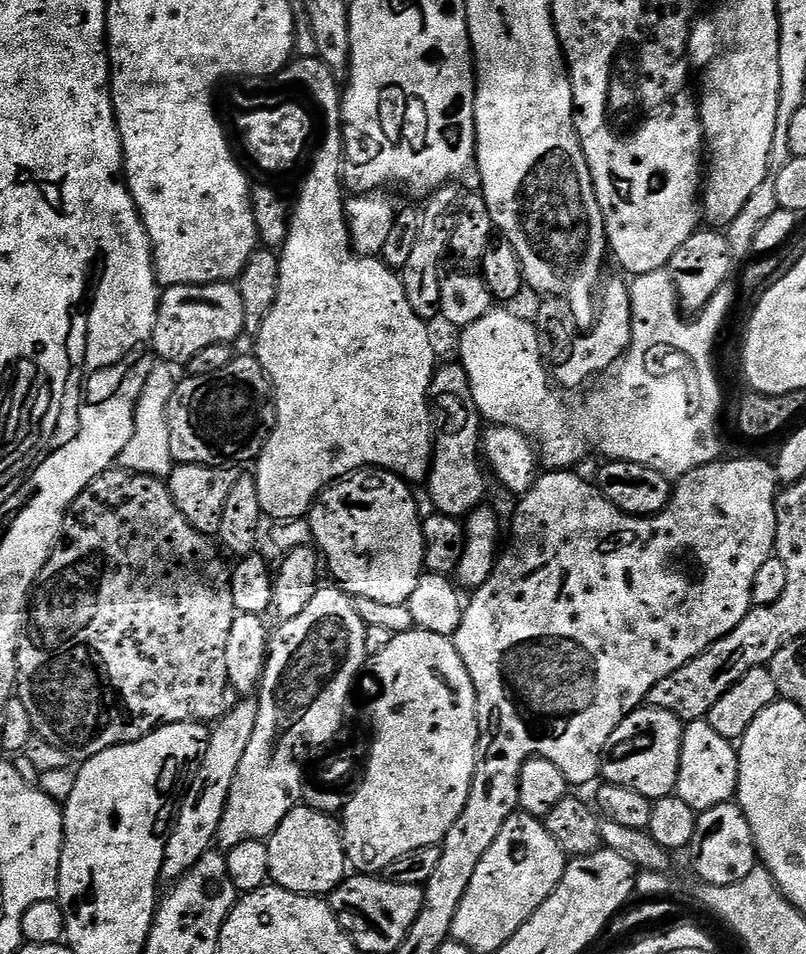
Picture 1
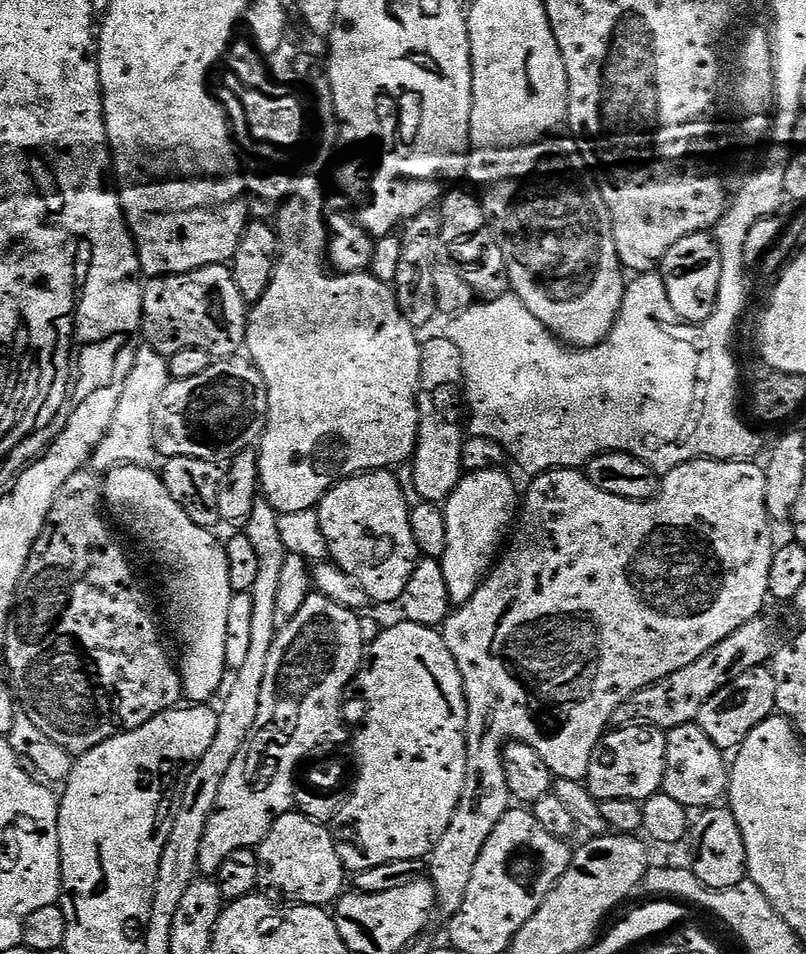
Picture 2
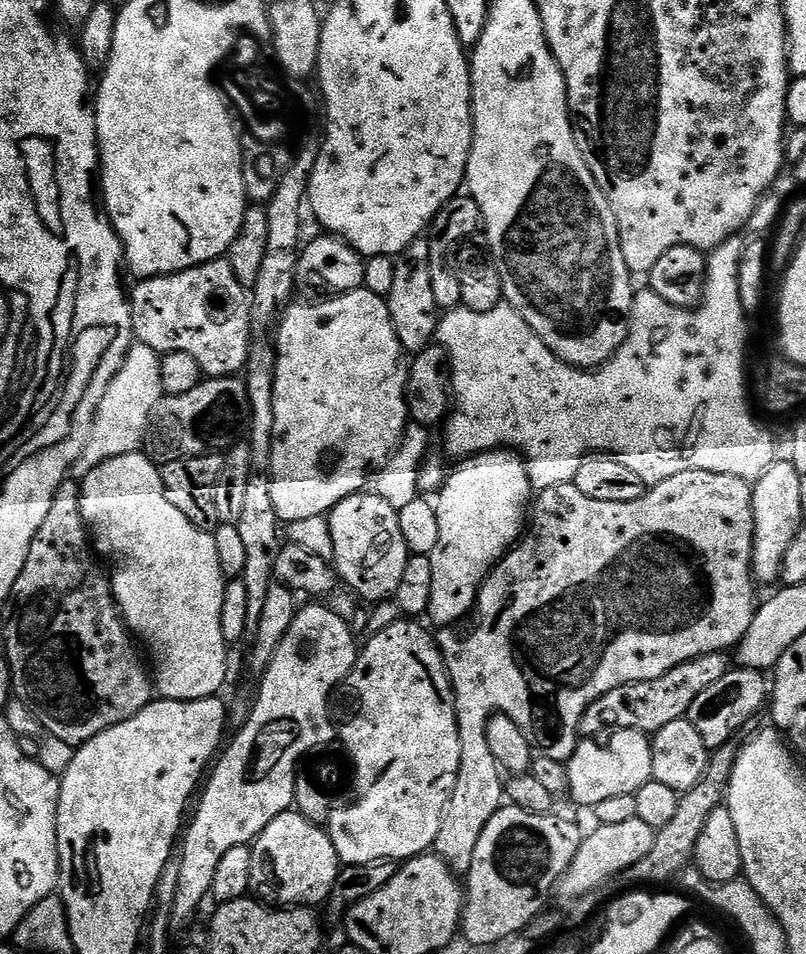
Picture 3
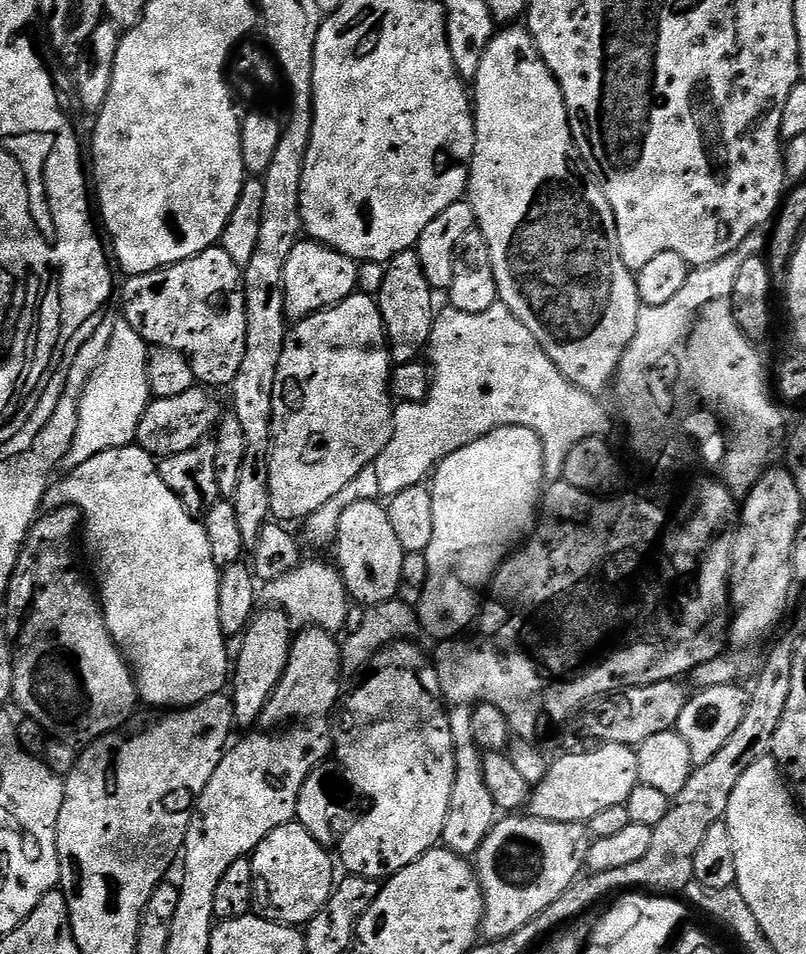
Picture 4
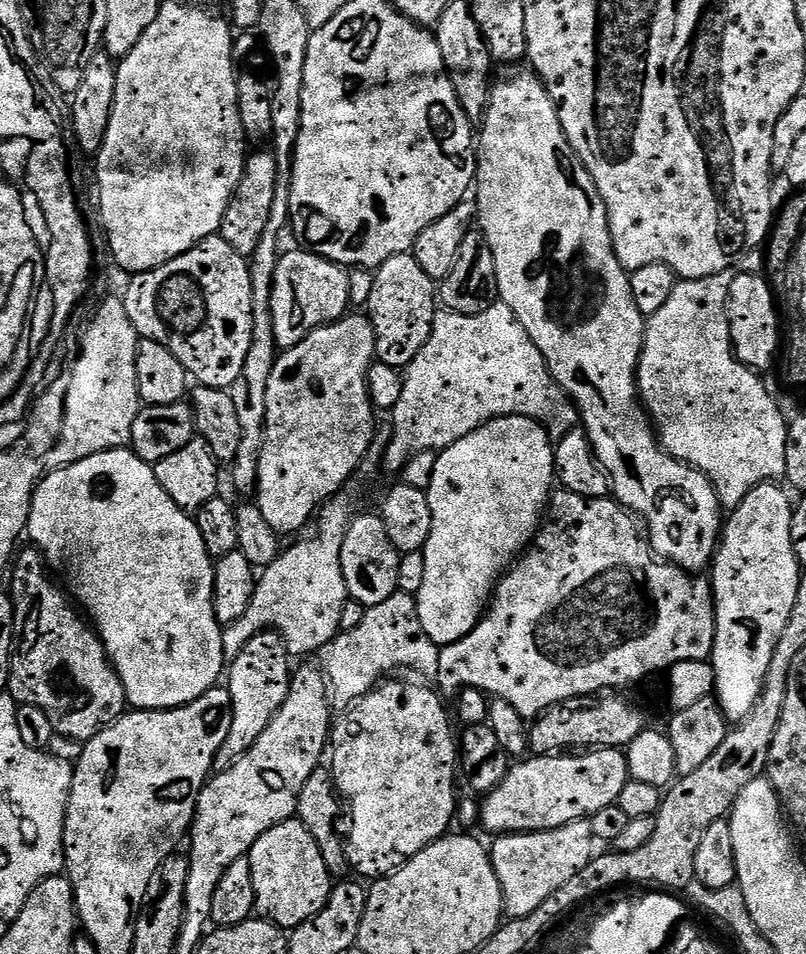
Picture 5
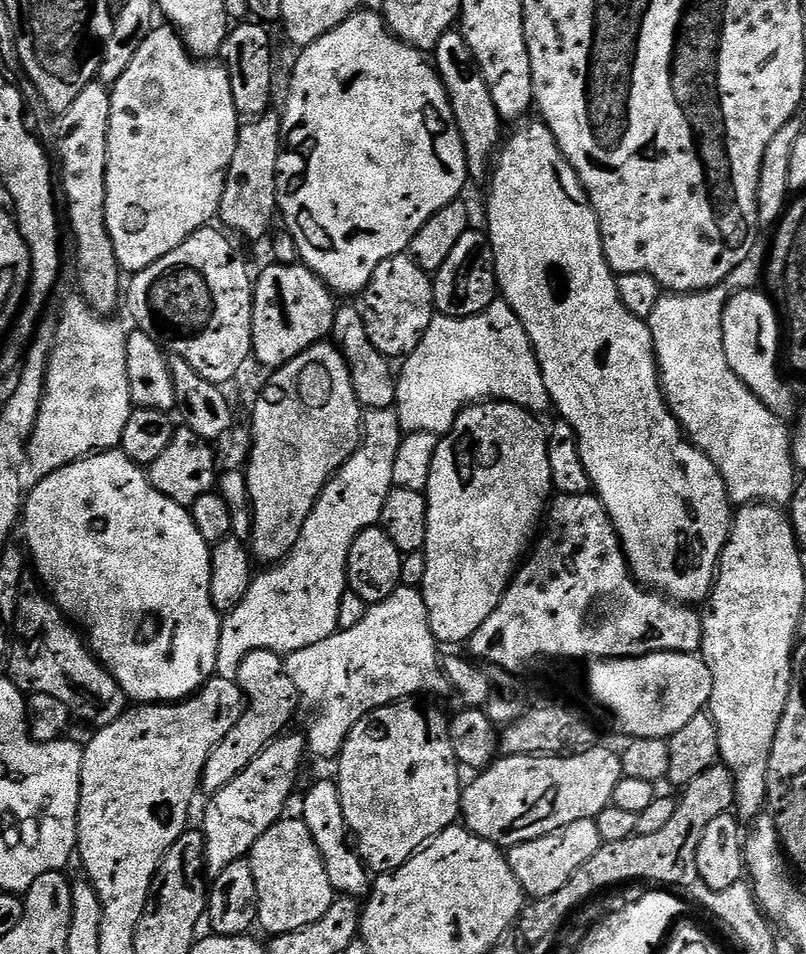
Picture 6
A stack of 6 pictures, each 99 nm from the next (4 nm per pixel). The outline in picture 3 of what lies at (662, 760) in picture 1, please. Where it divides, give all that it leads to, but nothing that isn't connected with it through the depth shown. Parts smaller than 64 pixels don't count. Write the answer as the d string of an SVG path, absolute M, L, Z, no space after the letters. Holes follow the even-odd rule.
M625 728L613 731L608 744L599 744L596 738L584 738L576 745L576 753L566 761L569 786L567 795L576 804L588 810L595 809L598 802L606 798L619 798L621 794L635 796L646 782L652 779L652 741L649 733Z

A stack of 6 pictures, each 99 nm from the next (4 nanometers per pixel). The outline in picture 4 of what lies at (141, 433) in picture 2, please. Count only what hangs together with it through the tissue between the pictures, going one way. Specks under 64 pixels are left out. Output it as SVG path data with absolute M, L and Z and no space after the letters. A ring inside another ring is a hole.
M123 318L117 319L112 326L112 337L104 351L100 365L92 371L91 378L86 382L84 393L80 395L80 417L74 438L70 442L70 450L66 450L62 461L65 473L72 472L82 462L90 462L98 454L115 448L126 448L136 444L138 426L142 422L142 414L148 409L150 393L148 391L148 354L150 346Z

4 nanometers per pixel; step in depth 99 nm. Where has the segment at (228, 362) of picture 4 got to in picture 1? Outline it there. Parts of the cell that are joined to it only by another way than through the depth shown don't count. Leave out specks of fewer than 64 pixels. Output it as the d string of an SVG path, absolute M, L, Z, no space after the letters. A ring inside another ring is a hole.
M235 283L174 284L161 291L151 347L156 348L161 361L187 362L206 346L236 342L244 331L242 298Z

